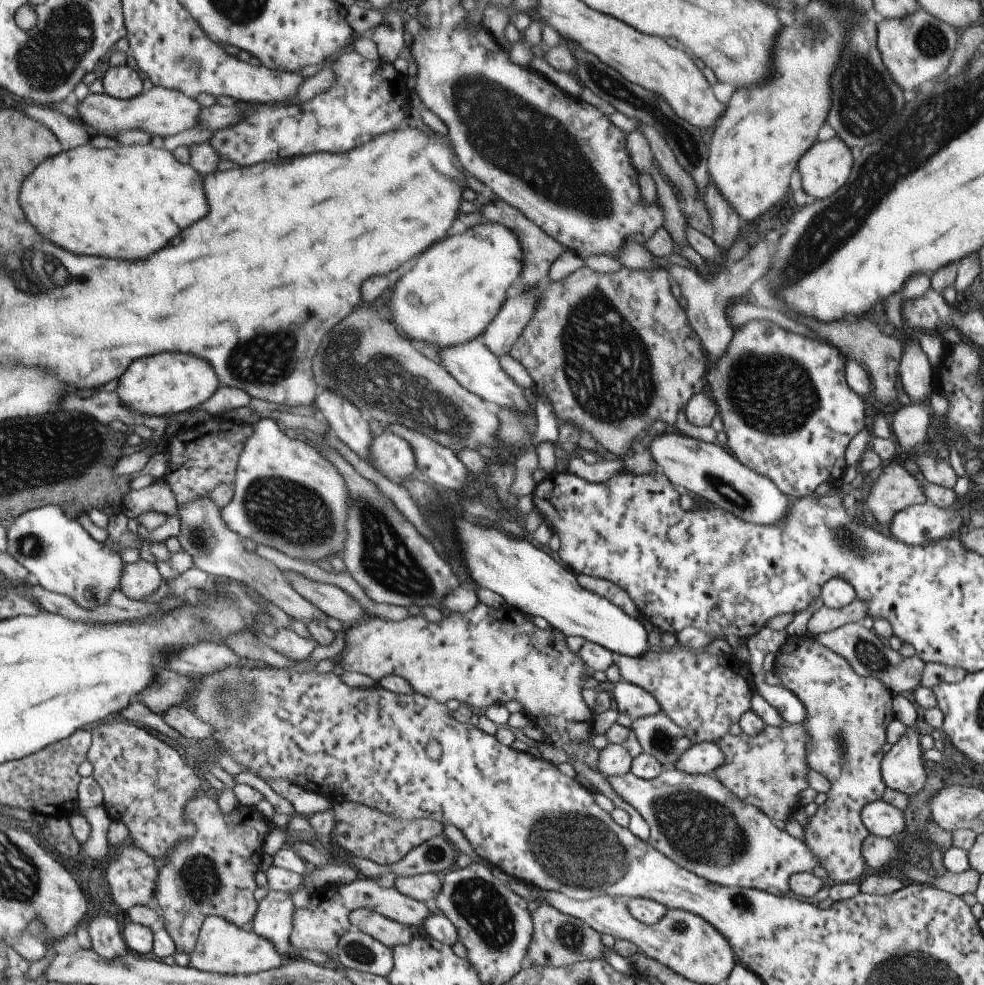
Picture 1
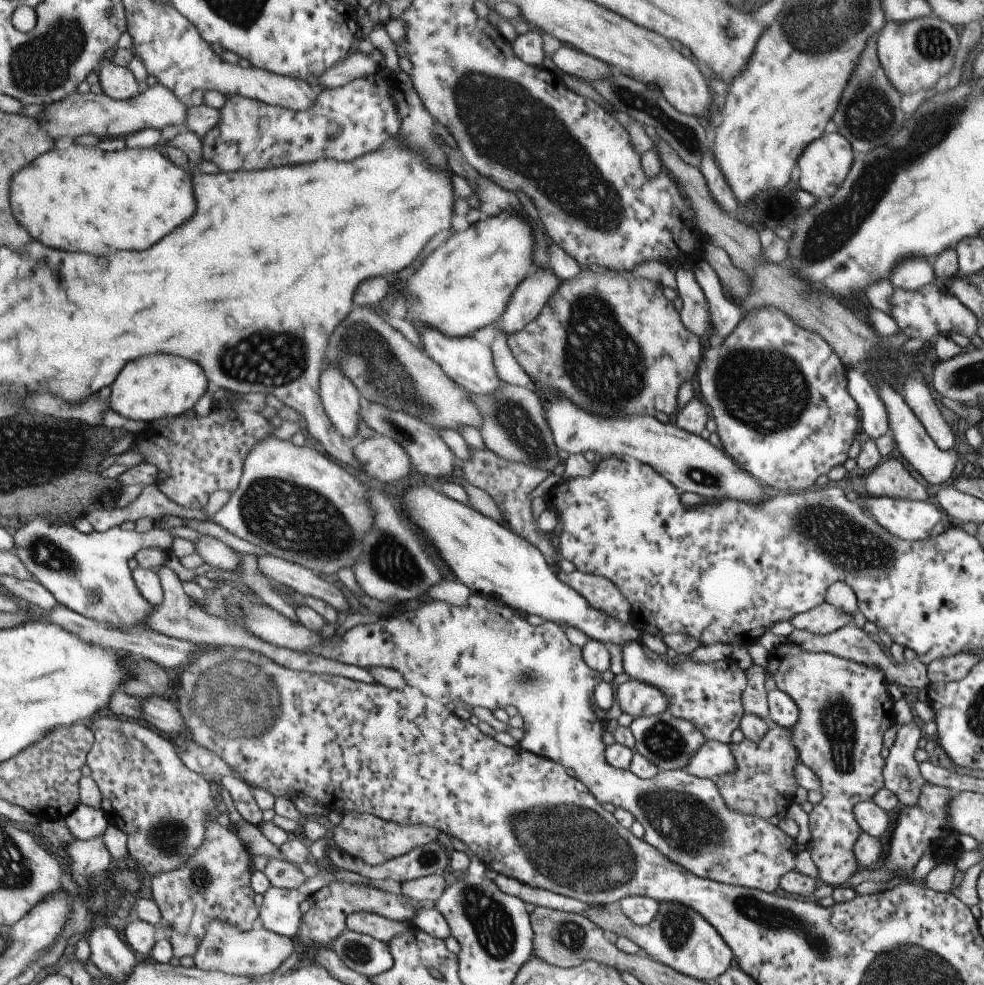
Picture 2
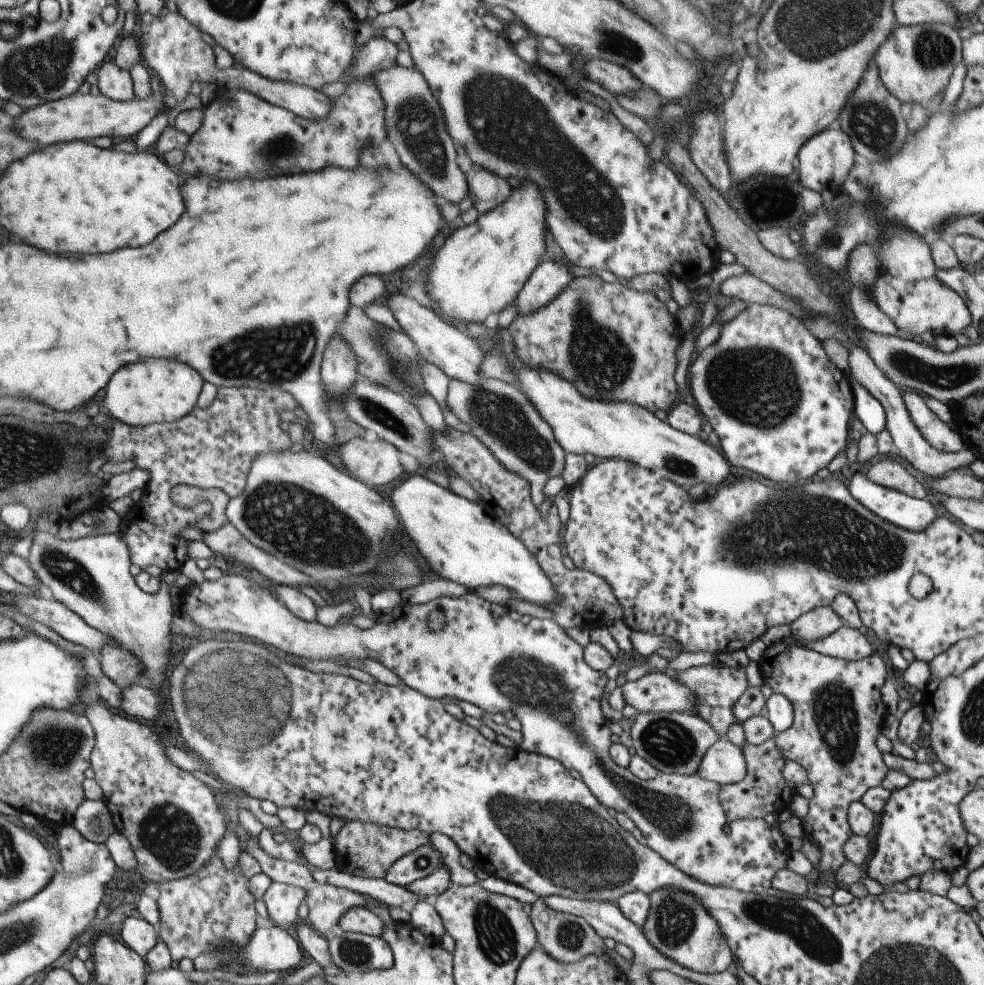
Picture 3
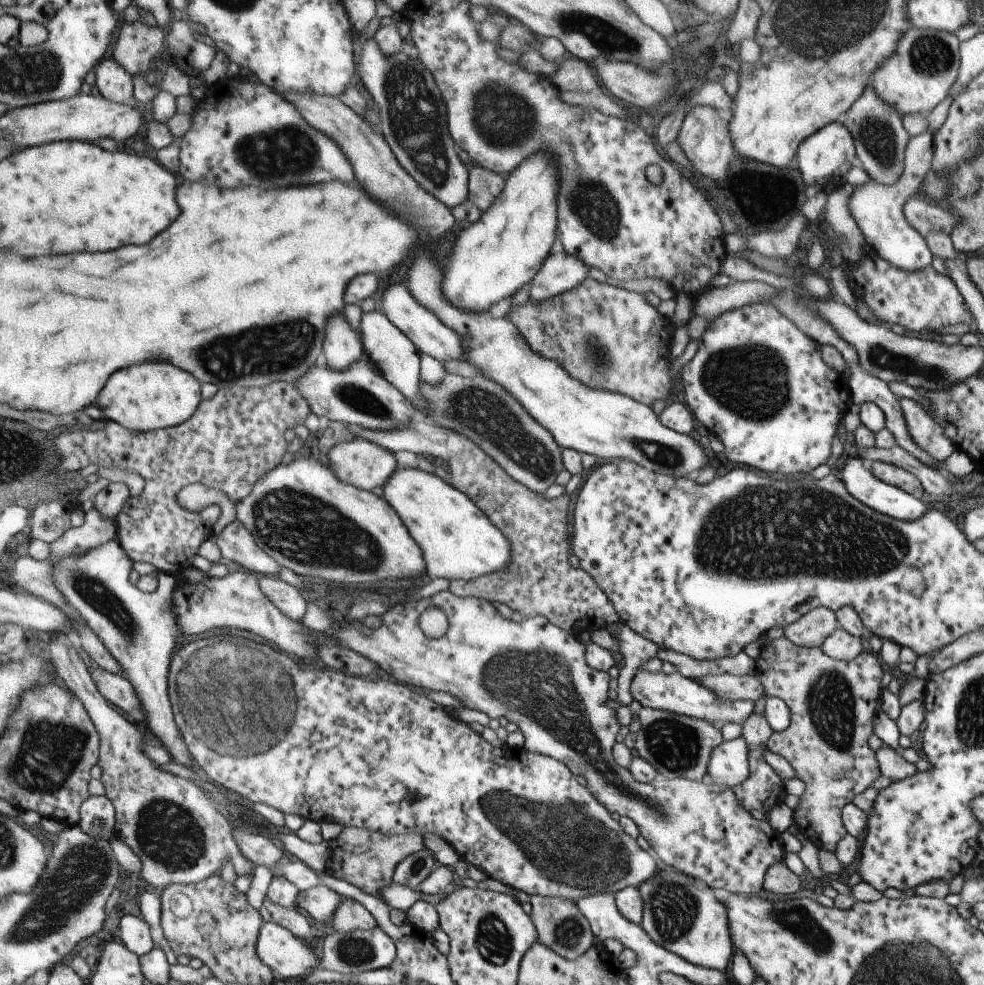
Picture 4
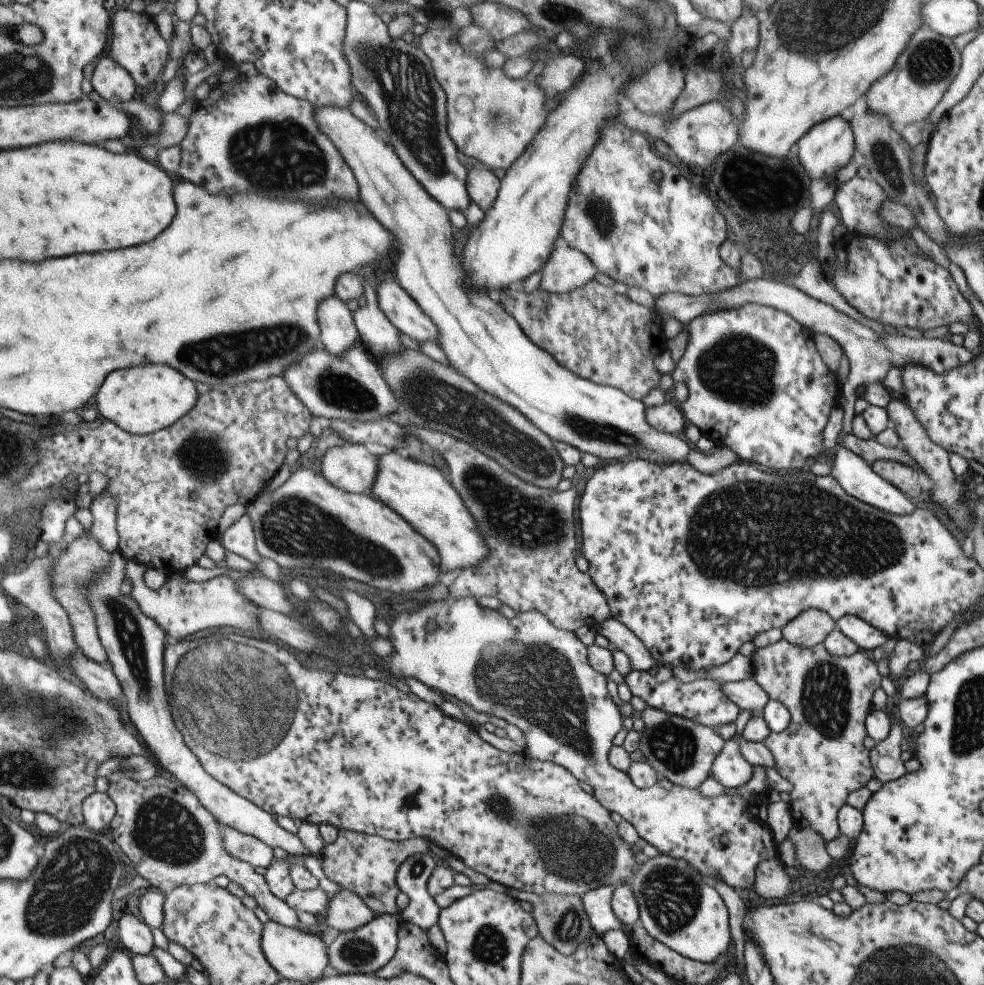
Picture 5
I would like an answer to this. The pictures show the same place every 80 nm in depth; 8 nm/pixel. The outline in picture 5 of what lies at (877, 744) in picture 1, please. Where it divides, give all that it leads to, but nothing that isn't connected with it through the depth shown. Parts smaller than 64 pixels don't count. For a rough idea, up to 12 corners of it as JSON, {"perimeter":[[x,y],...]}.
{"perimeter":[[781,637],[751,678],[790,714],[762,743],[825,842],[873,777],[870,654]]}

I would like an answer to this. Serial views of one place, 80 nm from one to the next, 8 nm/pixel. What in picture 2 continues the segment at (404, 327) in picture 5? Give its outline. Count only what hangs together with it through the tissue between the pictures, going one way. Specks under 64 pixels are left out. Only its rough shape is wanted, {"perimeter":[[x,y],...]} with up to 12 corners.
{"perimeter":[[416,326],[423,351],[461,389],[498,389],[490,348]]}

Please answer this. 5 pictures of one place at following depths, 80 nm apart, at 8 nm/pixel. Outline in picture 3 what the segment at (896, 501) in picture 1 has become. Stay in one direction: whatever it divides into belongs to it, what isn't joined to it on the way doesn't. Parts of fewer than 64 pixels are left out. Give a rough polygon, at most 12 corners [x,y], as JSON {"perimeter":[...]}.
{"perimeter":[[879,460],[865,476],[916,499],[925,490],[895,460]]}

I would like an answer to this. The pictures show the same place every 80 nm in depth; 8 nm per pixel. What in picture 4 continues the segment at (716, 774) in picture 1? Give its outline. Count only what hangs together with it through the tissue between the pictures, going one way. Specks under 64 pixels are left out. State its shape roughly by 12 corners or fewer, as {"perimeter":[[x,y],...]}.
{"perimeter":[[750,749],[748,775],[731,788],[747,812],[765,813],[787,795],[777,773]]}

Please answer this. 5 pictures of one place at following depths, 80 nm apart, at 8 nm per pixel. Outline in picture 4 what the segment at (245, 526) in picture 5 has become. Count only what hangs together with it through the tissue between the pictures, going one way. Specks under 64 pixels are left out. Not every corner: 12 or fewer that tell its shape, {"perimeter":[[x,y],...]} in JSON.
{"perimeter":[[242,522],[215,537],[221,561],[257,576],[277,576],[278,564],[255,544]]}

